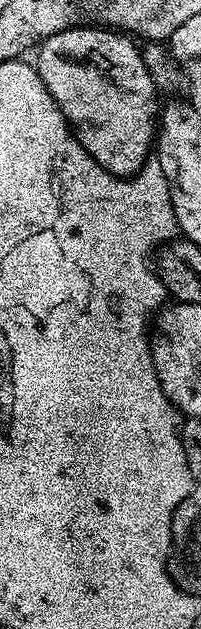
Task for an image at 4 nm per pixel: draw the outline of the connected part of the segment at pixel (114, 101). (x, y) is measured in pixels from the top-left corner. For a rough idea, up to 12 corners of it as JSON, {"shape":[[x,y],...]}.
{"shape":[[118,30],[43,40],[37,70],[109,173],[142,169],[161,111]]}

